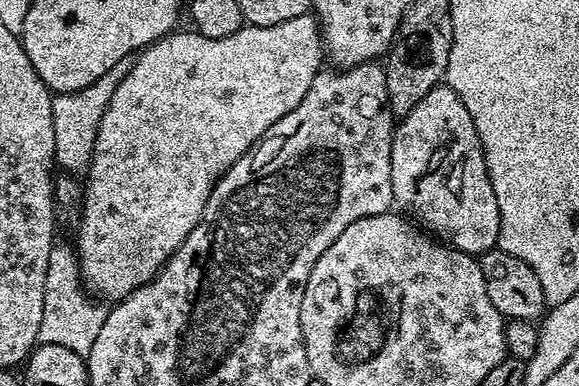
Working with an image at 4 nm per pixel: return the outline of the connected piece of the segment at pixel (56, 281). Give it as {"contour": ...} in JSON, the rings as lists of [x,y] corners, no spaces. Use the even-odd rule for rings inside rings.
{"contour":[[[63,238],[52,241],[49,265],[46,272],[45,301],[39,326],[39,341],[44,344],[64,345],[79,356],[87,357],[91,346],[108,317],[107,305],[92,299],[80,276],[79,260],[73,245]]]}

